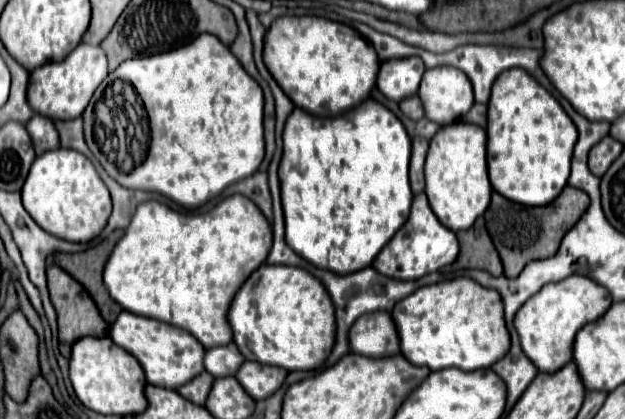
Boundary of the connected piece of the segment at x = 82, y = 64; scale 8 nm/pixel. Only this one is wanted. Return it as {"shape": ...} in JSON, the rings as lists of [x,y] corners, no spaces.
{"shape":[[[79,43],[75,47],[75,51],[71,51],[63,61],[47,63],[47,65],[31,71],[29,101],[33,103],[33,109],[45,117],[75,119],[75,117],[83,115],[95,89],[101,85],[101,81],[107,75],[109,75],[109,67],[107,67],[105,51],[99,45]]]}

